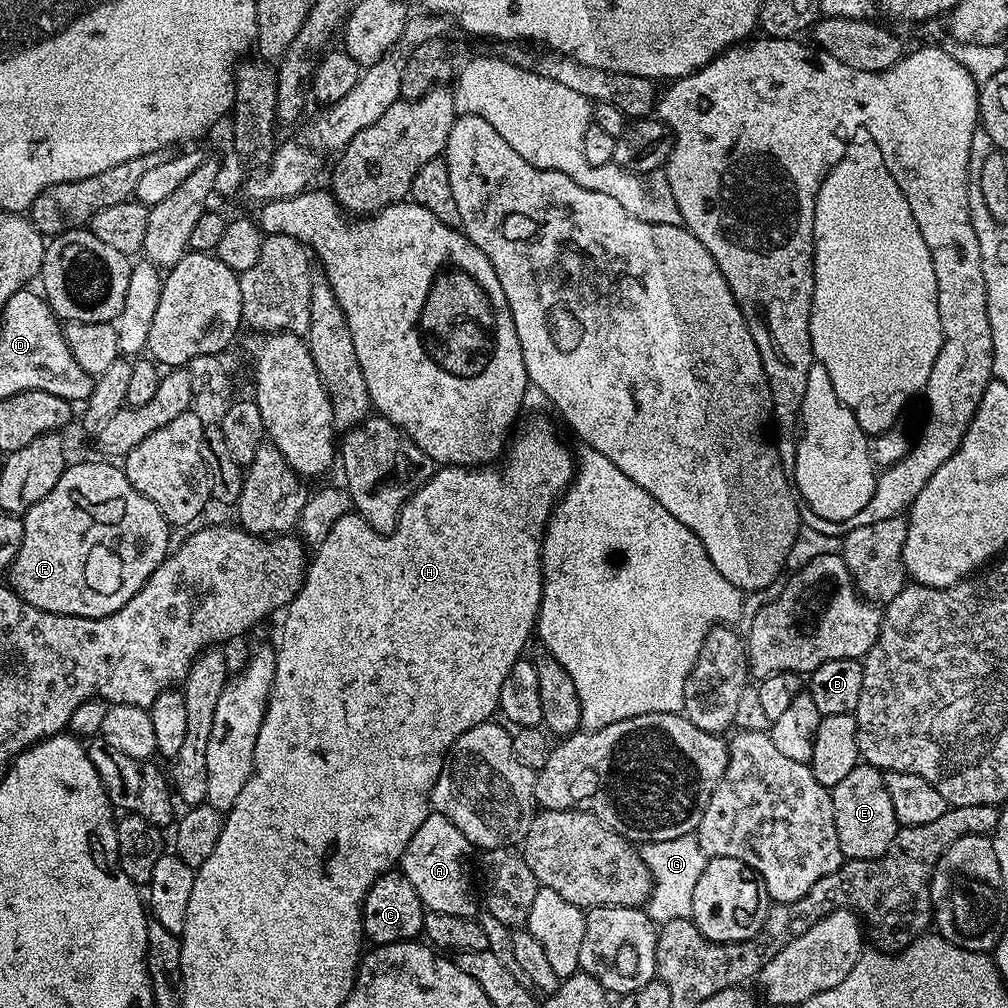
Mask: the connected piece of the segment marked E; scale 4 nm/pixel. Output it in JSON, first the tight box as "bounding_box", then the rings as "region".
{"bounding_box":[830,762,898,860],"region":[[[860,762],[830,791],[842,854],[850,860],[873,860],[886,855],[892,839],[896,836],[898,825],[894,806],[890,803],[890,794],[886,794],[884,773],[879,768]]]}

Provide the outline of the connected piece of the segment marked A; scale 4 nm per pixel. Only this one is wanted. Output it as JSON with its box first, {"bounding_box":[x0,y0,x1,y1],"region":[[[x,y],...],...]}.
{"bounding_box":[398,810,478,917],"region":[[[432,810],[422,826],[414,830],[414,838],[410,838],[398,868],[406,878],[410,878],[410,886],[418,890],[418,898],[427,911],[475,917],[478,900],[476,896],[476,900],[472,897],[472,876],[468,873],[468,855],[471,852],[474,852],[474,845],[468,841],[466,834],[462,834],[450,818]]]}

